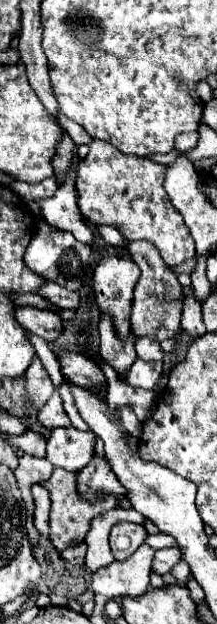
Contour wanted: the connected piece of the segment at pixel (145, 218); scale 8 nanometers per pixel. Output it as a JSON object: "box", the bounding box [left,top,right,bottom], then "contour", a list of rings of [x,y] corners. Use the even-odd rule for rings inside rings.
{"box":[79,139,195,267],"contour":[[[93,139],[89,143],[89,149],[91,149],[89,155],[79,163],[79,209],[83,217],[89,217],[89,221],[95,225],[117,227],[123,233],[123,237],[127,237],[129,241],[135,241],[135,239],[151,241],[159,249],[163,259],[167,259],[165,263],[169,267],[177,267],[183,261],[193,259],[195,257],[193,237],[183,221],[183,215],[173,207],[167,191],[163,189],[163,179],[169,167],[155,163],[151,159],[119,153],[113,145],[107,145],[105,141],[99,141],[99,139]]]}

